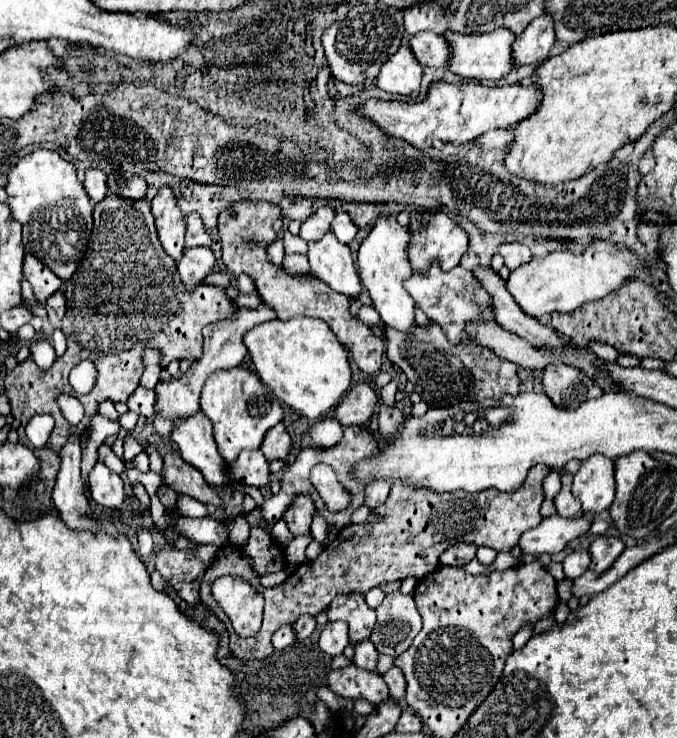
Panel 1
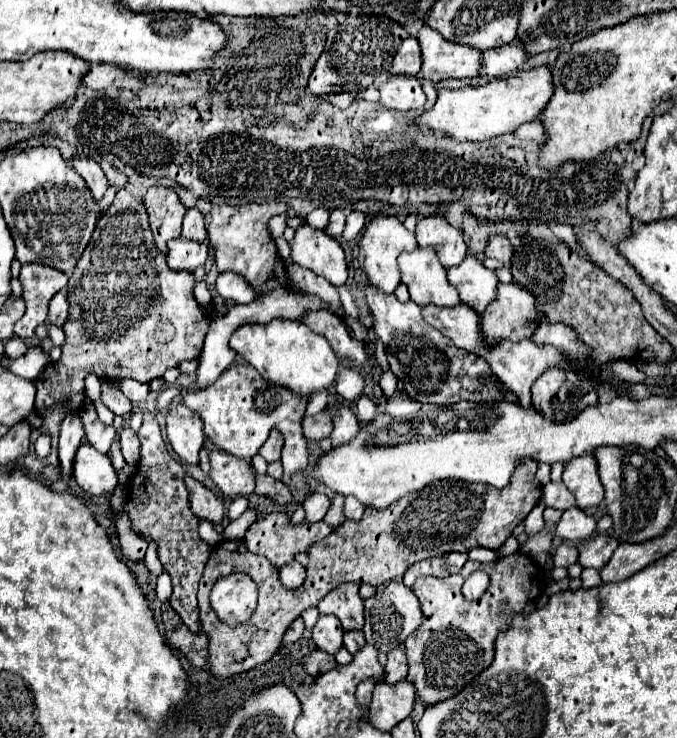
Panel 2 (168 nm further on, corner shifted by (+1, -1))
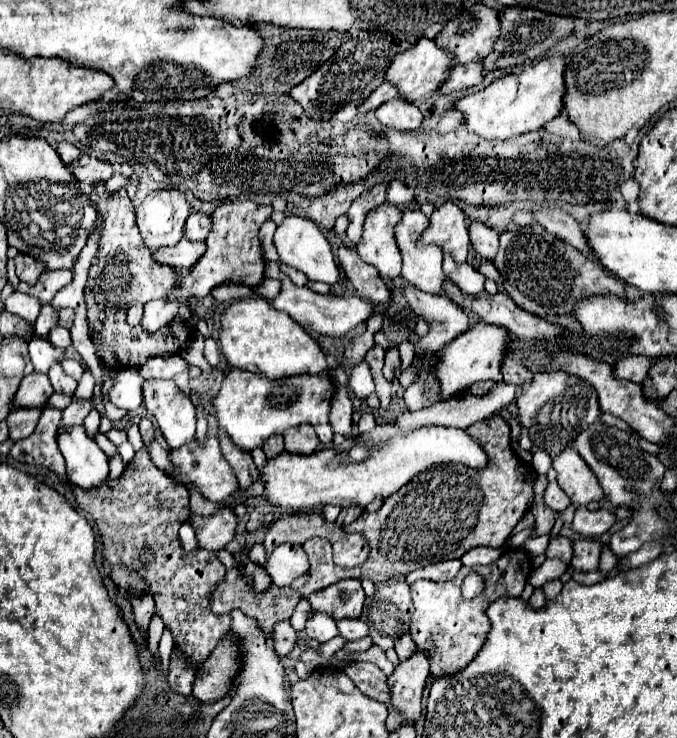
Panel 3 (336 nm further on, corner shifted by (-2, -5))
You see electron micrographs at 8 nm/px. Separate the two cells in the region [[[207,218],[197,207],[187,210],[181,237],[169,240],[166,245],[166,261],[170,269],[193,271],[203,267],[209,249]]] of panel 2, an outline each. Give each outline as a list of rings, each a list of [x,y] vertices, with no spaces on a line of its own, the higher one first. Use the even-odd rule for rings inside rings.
[[[197,207],[187,210],[182,222],[181,237],[194,242],[204,242],[208,239],[207,218]]]
[[[183,237],[174,238],[166,245],[167,266],[173,270],[193,271],[203,267],[208,257],[208,241],[194,242]]]

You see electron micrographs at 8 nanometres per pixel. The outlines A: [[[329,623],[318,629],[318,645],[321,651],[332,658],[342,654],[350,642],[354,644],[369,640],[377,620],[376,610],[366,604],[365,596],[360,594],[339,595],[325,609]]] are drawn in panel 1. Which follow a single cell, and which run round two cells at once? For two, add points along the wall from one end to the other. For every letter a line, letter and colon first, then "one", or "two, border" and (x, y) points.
A: two, border (329, 622), (342, 620), (348, 628), (348, 638), (351, 641)

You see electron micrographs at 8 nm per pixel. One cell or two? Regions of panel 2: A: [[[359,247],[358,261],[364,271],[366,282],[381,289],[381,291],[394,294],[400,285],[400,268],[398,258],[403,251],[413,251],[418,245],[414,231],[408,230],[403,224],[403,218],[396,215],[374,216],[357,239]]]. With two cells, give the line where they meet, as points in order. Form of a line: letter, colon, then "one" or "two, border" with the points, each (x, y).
A: one

